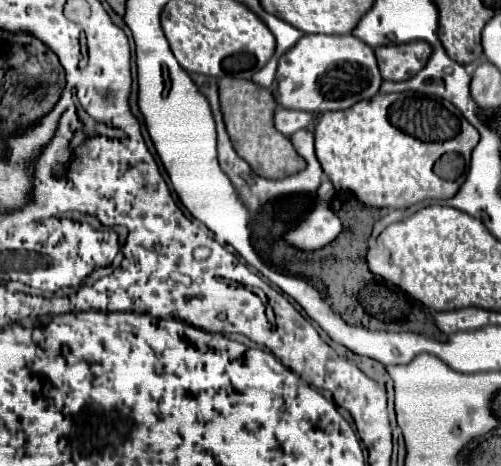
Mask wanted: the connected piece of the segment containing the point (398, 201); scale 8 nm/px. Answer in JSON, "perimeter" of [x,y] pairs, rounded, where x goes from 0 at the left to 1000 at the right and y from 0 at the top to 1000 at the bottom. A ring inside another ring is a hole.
{"perimeter":[[[830,197],[750,202],[747,210],[723,215],[695,236],[643,245],[627,275],[631,339],[667,403],[675,412],[703,412],[723,438],[747,446],[814,446],[842,429],[902,425],[922,391],[890,391],[874,382],[862,356],[890,326],[914,326],[934,339],[934,330],[950,318],[954,296],[958,292],[946,270],[902,223],[886,223],[882,215],[862,215]]]}

